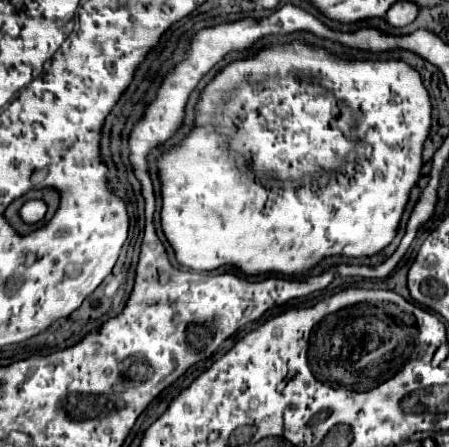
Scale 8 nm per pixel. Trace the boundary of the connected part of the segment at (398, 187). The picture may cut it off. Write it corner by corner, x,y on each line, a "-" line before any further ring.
297,37
291,43
269,45
259,49
251,57
229,61
227,67
217,72
198,96
195,106
197,120
195,125
183,135
183,139
177,145
161,149
157,157
157,177
161,183
161,199
163,199
161,227
169,245
175,251
175,259
179,265
193,271
207,271
207,273
217,271
221,267
231,267
247,277
267,275
267,273
281,273
281,275
293,277
293,275
309,273
313,267
317,267
319,263
335,255
345,255
355,259
371,257
381,253
387,245
391,245
391,241
397,235
405,207
409,203
409,193
413,187
417,187
421,179
423,147
431,133
431,113
433,113
431,95
427,87
423,85
421,73
417,69
413,69
403,59
373,61
373,59
353,59
353,57
335,55
327,51
325,47
309,45
303,37

